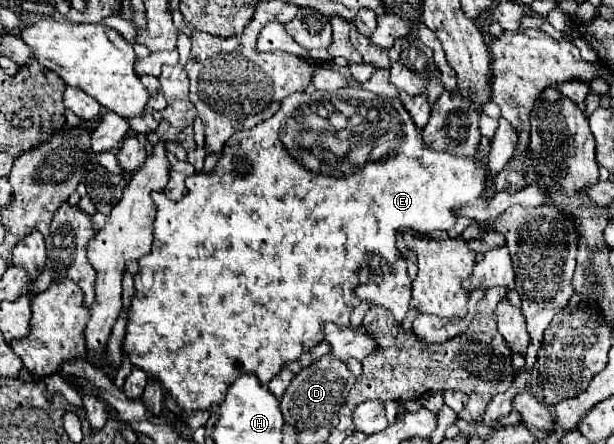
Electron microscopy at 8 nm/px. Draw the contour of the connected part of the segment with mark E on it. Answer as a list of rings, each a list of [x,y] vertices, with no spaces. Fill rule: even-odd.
[[[345,86],[345,88],[337,90],[337,92],[325,92],[325,90],[323,90],[323,92],[315,94],[315,96],[313,96],[313,94],[305,94],[305,92],[295,92],[295,94],[287,96],[285,102],[281,102],[277,114],[273,114],[269,120],[257,124],[257,126],[251,128],[251,130],[241,130],[241,132],[233,134],[231,140],[225,144],[223,156],[217,160],[217,166],[215,166],[211,172],[207,172],[207,174],[199,172],[197,176],[193,174],[193,176],[187,178],[187,194],[185,194],[179,202],[169,200],[163,192],[153,194],[153,202],[155,202],[155,206],[157,206],[157,218],[155,218],[155,224],[153,224],[153,228],[155,228],[155,240],[153,240],[151,252],[139,260],[139,274],[135,276],[135,290],[137,290],[137,292],[135,292],[135,296],[133,296],[133,300],[131,300],[131,308],[129,308],[129,314],[127,314],[127,320],[129,320],[129,322],[127,322],[127,330],[125,330],[123,348],[125,348],[125,352],[129,354],[131,362],[133,362],[137,368],[145,370],[149,376],[153,376],[157,382],[161,382],[163,388],[165,388],[165,390],[177,400],[177,404],[179,404],[181,408],[185,408],[185,410],[207,410],[211,404],[221,402],[221,398],[225,398],[225,390],[227,390],[241,374],[247,374],[247,372],[257,374],[259,382],[261,382],[261,384],[267,384],[273,376],[279,374],[279,370],[281,370],[287,362],[297,360],[297,358],[301,356],[303,350],[311,350],[313,346],[317,346],[317,344],[323,340],[323,326],[325,326],[327,322],[335,322],[337,326],[349,326],[349,316],[351,316],[353,308],[357,306],[357,304],[353,304],[353,294],[351,294],[351,292],[353,292],[353,286],[359,284],[359,270],[361,270],[363,266],[367,266],[367,262],[369,262],[369,258],[371,258],[373,254],[381,254],[385,260],[397,260],[397,258],[401,258],[401,254],[395,252],[395,232],[397,232],[399,228],[417,228],[417,230],[429,230],[429,232],[453,228],[455,222],[457,222],[457,208],[461,208],[461,206],[465,206],[465,204],[469,204],[469,202],[477,202],[477,200],[481,200],[481,198],[485,196],[485,192],[487,192],[487,188],[485,188],[487,176],[489,176],[489,162],[487,162],[487,158],[481,158],[481,160],[479,160],[477,156],[453,156],[453,154],[445,154],[445,152],[435,152],[435,150],[431,150],[431,146],[425,146],[421,128],[417,128],[417,124],[413,122],[411,114],[405,110],[405,106],[401,104],[399,98],[379,96],[379,94],[373,94],[373,92],[369,92],[369,90],[355,88],[355,86]],[[313,98],[315,98],[315,104],[317,104],[317,100],[321,100],[323,112],[321,112],[319,116],[317,116],[317,112],[315,112],[315,114],[313,114],[313,112],[307,112],[307,104],[311,106]],[[333,112],[345,114],[345,116],[349,118],[349,126],[347,126],[347,128],[335,128],[335,126],[329,122],[329,116],[331,116]],[[307,114],[311,116],[311,118],[309,118],[311,136],[315,136],[315,146],[313,146],[309,152],[307,152]],[[359,144],[365,144],[365,148],[371,146],[369,156],[357,156],[357,154],[355,154],[355,148],[357,148]]]

